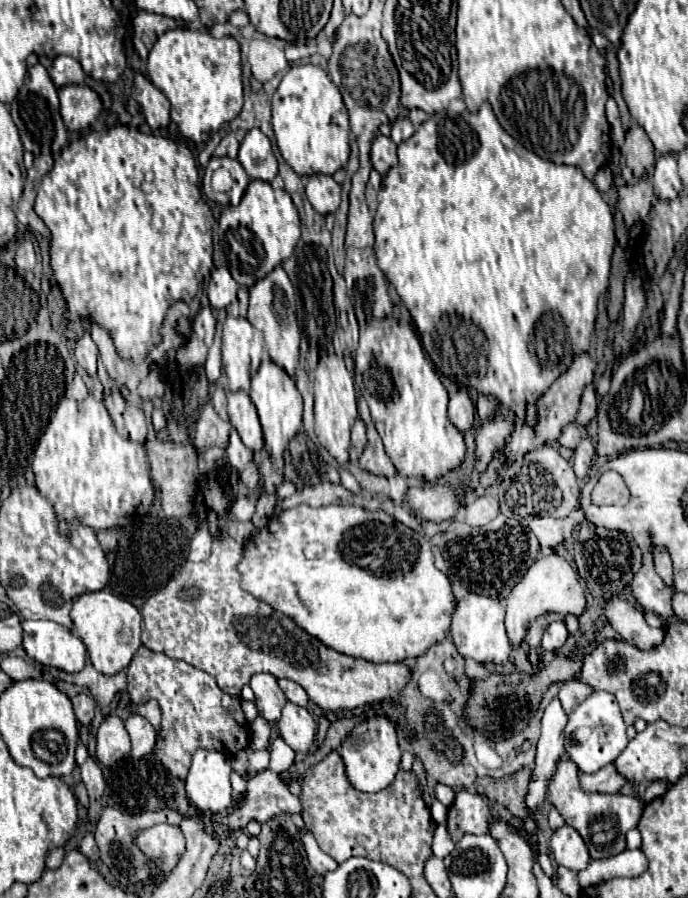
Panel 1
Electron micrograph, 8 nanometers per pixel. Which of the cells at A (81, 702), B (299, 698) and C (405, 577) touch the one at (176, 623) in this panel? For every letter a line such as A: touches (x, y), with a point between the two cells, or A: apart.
A: apart
B: touches (297, 684)
C: touches (299, 626)

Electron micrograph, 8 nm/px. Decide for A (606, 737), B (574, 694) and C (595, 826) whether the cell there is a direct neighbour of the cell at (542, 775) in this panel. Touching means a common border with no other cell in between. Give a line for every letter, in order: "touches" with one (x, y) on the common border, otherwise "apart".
A: touches (564, 734)
B: touches (561, 704)
C: touches (553, 774)

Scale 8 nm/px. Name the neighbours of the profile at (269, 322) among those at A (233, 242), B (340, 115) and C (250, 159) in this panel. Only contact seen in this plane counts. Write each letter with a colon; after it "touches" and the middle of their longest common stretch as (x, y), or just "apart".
A: touches (266, 274)
B: apart
C: apart

